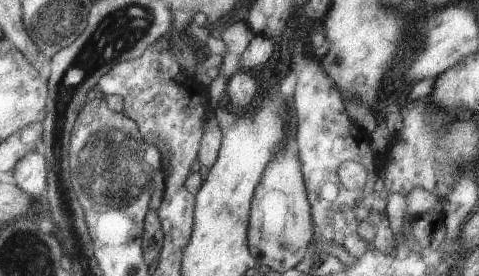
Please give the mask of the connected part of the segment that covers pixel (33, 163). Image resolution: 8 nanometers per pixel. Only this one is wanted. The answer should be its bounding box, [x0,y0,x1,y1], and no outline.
[16,152,50,198]

